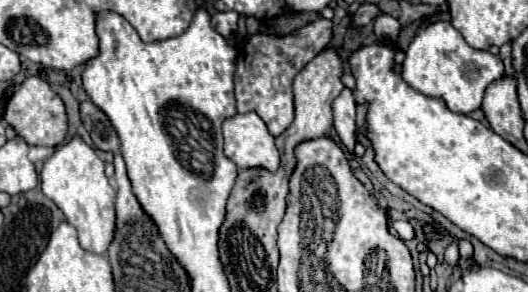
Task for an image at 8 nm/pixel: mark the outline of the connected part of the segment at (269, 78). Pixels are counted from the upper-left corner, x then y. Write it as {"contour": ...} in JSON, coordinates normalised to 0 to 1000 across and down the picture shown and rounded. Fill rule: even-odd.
{"contour":[[[600,68],[581,82],[574,103],[551,123],[506,123],[487,116],[468,137],[445,240],[445,336],[449,336],[449,384],[487,384],[498,418],[506,425],[517,466],[536,459],[547,425],[555,418],[555,267],[589,212],[623,144],[631,123],[631,75],[627,68]]]}

